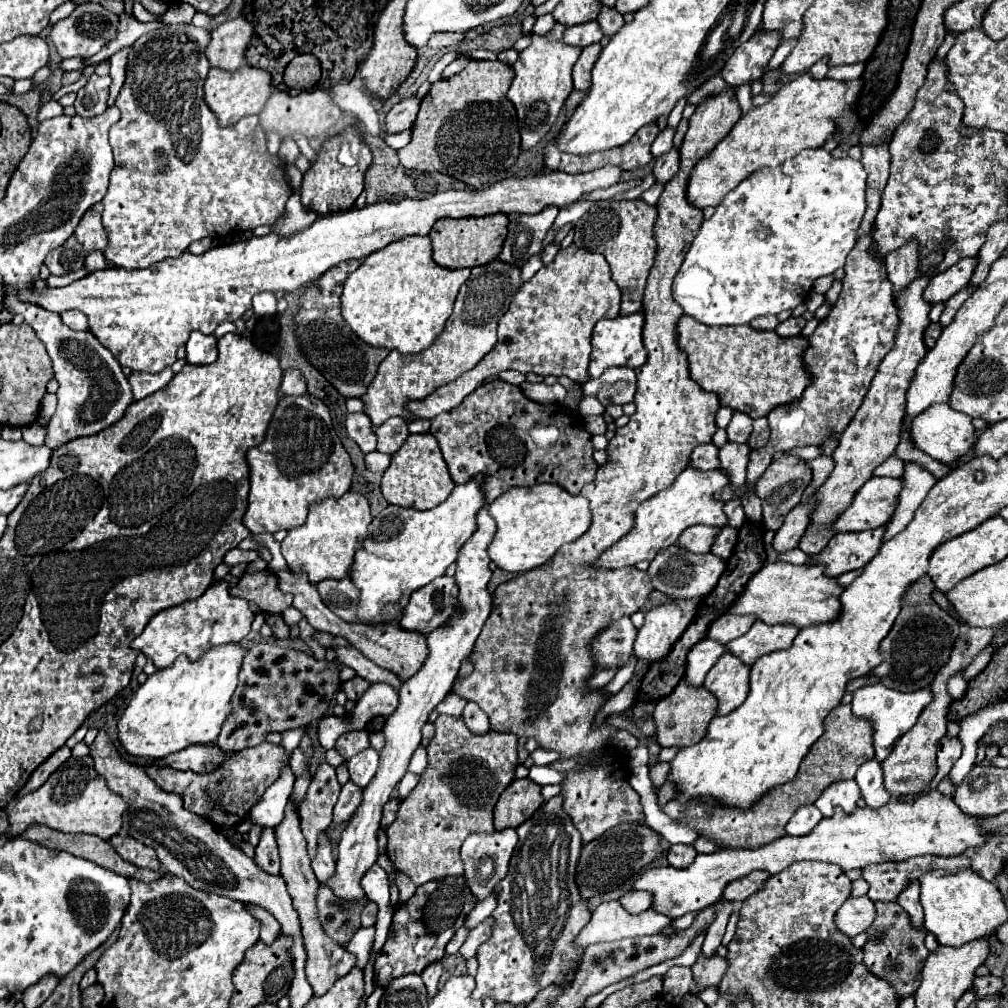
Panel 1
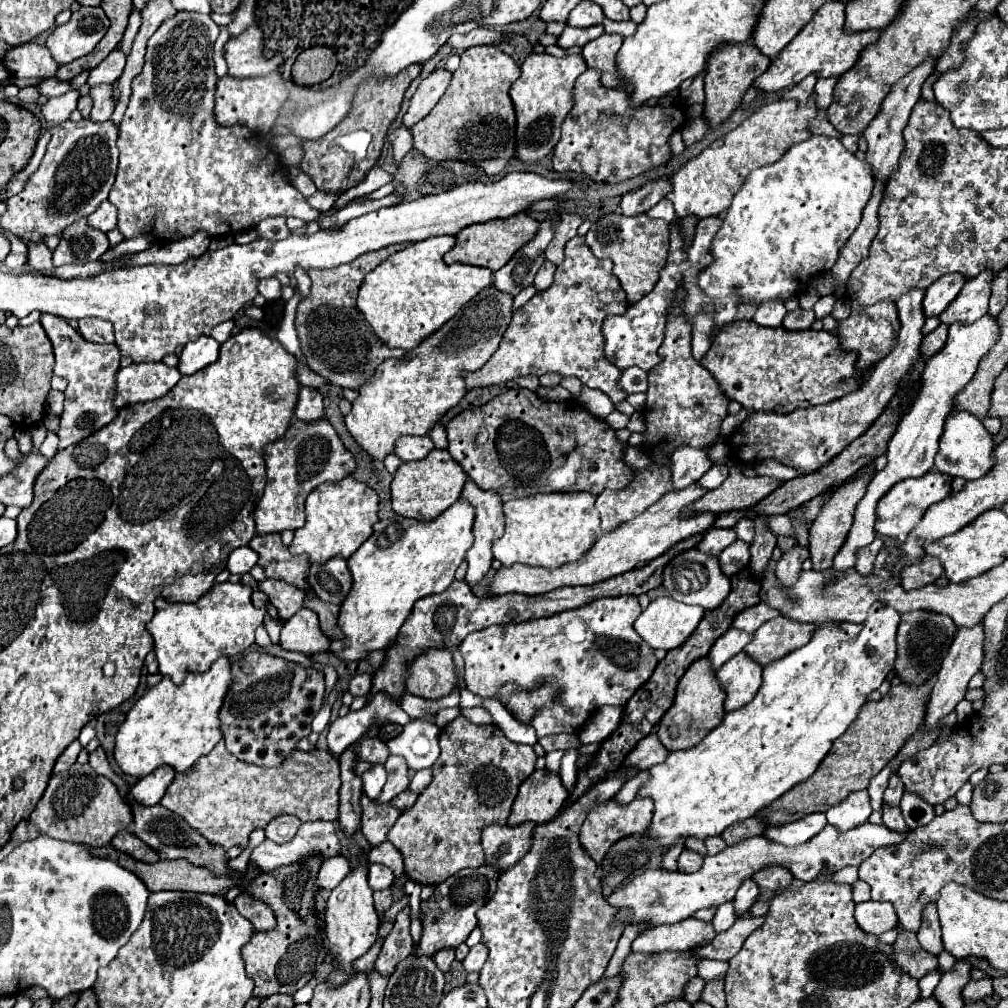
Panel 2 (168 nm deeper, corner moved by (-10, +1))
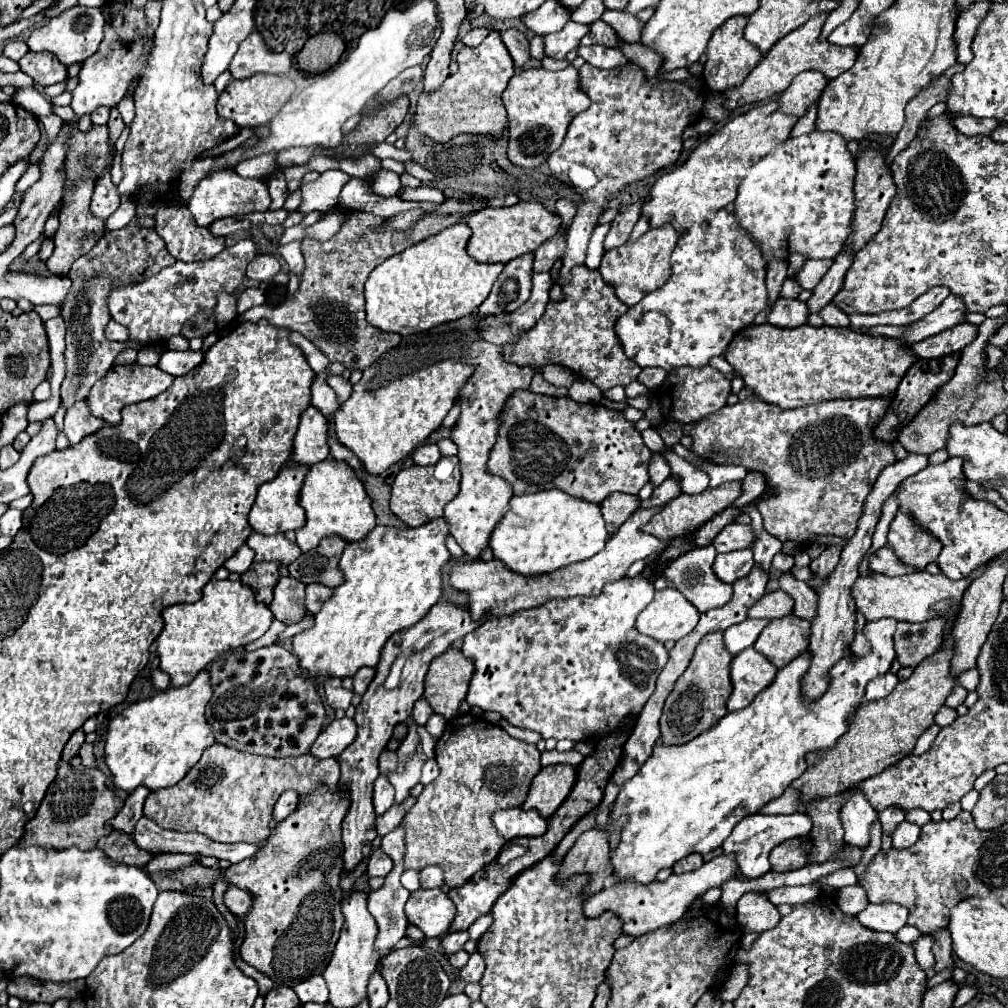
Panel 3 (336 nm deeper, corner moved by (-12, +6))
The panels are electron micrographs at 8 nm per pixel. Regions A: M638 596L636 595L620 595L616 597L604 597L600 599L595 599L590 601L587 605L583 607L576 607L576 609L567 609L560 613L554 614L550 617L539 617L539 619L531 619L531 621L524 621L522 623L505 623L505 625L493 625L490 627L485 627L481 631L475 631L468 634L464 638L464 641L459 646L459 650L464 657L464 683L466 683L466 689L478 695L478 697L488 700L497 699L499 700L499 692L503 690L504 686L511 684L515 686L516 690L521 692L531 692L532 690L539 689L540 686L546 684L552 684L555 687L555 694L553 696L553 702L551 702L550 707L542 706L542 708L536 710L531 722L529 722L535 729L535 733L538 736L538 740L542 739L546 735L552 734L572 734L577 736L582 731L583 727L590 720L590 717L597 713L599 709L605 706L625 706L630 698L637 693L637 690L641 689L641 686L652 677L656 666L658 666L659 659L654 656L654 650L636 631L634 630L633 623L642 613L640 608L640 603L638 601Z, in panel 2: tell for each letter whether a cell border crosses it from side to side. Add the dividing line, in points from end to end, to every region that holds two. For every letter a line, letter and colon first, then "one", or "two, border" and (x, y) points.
A: one

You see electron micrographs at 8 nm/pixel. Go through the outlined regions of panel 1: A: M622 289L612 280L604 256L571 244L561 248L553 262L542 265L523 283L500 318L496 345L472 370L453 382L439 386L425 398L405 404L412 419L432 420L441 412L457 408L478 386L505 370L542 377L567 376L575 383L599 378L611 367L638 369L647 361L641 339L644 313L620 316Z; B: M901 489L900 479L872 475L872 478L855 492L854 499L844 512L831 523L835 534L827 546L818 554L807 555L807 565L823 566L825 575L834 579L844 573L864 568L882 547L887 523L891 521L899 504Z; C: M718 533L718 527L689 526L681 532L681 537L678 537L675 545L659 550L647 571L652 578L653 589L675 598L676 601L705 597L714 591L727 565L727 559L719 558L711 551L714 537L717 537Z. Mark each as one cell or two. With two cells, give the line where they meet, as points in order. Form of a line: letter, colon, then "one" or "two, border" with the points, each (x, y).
A: two, border (619, 315), (600, 319), (593, 326), (590, 338), (591, 351), (586, 371), (589, 378)
B: two, border (886, 525), (861, 531), (835, 533)
C: two, border (675, 545), (694, 553), (703, 554), (711, 551)

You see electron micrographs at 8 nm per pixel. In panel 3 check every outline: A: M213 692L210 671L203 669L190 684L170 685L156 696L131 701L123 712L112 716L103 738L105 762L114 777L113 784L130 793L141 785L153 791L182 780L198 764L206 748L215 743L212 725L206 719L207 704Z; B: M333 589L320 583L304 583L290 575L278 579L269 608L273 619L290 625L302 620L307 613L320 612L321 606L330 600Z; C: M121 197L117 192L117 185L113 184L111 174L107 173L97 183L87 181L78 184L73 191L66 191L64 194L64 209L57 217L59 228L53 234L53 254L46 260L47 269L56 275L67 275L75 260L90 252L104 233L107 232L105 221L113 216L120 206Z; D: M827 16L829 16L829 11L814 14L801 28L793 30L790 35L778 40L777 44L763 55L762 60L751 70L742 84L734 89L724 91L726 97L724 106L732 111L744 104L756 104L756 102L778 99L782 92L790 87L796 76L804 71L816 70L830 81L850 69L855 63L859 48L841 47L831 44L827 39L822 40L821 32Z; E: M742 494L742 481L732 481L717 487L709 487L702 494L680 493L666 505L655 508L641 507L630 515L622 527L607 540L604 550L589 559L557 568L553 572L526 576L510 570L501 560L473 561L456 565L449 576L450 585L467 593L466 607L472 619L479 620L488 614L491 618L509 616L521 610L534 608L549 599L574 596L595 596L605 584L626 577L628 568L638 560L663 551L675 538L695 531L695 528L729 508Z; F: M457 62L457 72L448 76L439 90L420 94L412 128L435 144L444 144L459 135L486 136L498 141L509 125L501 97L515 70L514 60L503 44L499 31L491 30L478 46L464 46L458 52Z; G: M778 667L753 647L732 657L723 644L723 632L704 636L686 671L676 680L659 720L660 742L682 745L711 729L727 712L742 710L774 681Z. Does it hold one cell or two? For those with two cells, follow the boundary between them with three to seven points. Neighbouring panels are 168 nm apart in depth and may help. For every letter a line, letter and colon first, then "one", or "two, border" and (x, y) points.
A: one
B: two, border (305, 585), (304, 607), (307, 612)
C: two, border (95, 183), (90, 199), (90, 212), (95, 217), (104, 221)
D: one
E: two, border (663, 507), (649, 520), (643, 529), (660, 537), (666, 544)
F: one
G: two, border (733, 657), (729, 662), (732, 688), (726, 701), (726, 708), (728, 710)

